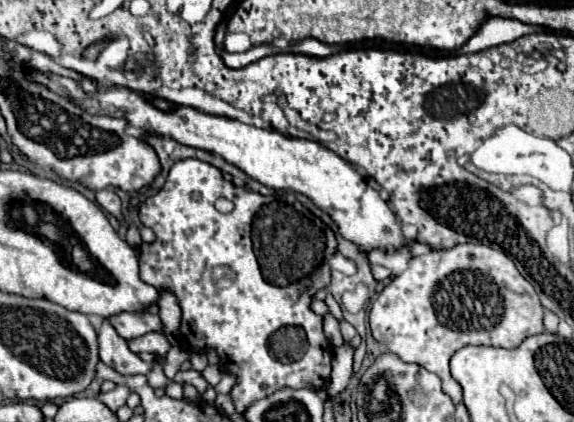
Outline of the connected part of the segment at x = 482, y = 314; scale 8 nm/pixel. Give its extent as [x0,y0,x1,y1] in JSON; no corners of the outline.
[370,245,544,405]

